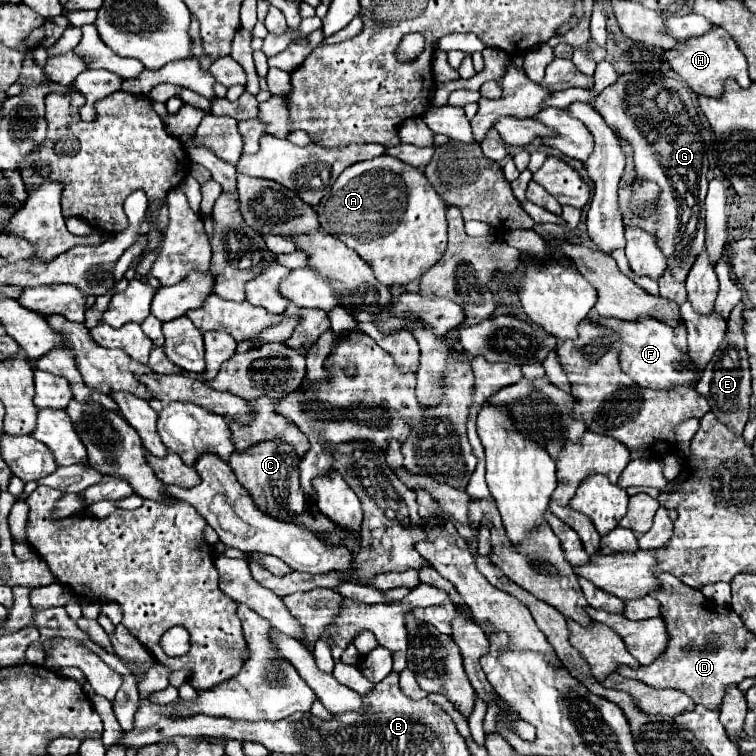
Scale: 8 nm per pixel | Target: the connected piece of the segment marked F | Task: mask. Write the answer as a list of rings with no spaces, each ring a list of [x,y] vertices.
[[[591,310],[589,320],[613,328],[621,334],[621,368],[643,388],[651,390],[679,390],[679,388],[693,388],[699,376],[697,364],[691,360],[687,350],[681,350],[675,344],[675,328],[661,324],[649,316],[641,316],[637,322],[625,322],[617,318],[603,318]]]

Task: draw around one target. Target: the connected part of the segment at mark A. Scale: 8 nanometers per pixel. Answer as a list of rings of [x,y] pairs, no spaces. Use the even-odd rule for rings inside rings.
[[[387,154],[345,168],[327,196],[319,202],[317,214],[321,216],[321,228],[353,248],[371,266],[375,278],[387,286],[405,286],[421,278],[423,272],[443,256],[447,246],[447,204],[439,200],[439,194],[419,168],[403,164],[399,158]]]

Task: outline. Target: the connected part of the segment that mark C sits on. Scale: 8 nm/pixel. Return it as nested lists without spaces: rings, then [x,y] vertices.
[[[263,440],[263,444],[253,444],[243,452],[235,450],[229,456],[229,466],[251,492],[255,506],[277,520],[287,520],[289,514],[299,514],[305,508],[305,496],[299,484],[299,462],[301,458],[295,456],[291,444],[283,444],[281,440]]]

